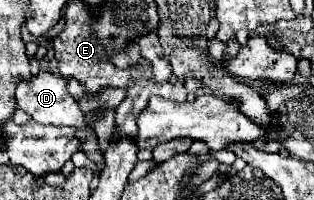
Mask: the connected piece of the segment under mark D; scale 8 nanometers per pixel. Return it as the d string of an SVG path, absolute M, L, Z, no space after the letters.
M41 73L37 77L33 77L31 81L23 81L19 83L17 89L17 109L23 109L25 113L29 113L37 123L49 123L49 125L67 125L75 129L75 135L79 137L79 141L83 141L83 145L79 147L79 151L83 151L87 155L87 159L91 159L95 163L95 173L101 173L105 169L105 159L101 155L99 143L97 143L97 135L91 127L87 127L83 113L79 109L77 99L67 91L67 81L59 75L49 75L49 73Z

